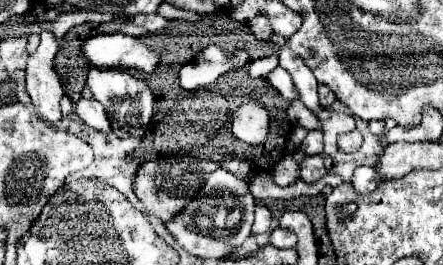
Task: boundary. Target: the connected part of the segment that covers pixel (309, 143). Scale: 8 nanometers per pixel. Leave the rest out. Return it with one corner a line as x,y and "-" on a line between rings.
310,130
300,146
300,150
308,156
314,156
314,154
320,154
322,152
322,132
320,130

